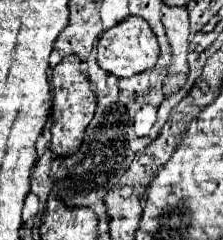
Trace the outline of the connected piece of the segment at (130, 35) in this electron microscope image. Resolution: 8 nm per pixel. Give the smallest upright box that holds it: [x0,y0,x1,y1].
[97,17,159,77]

